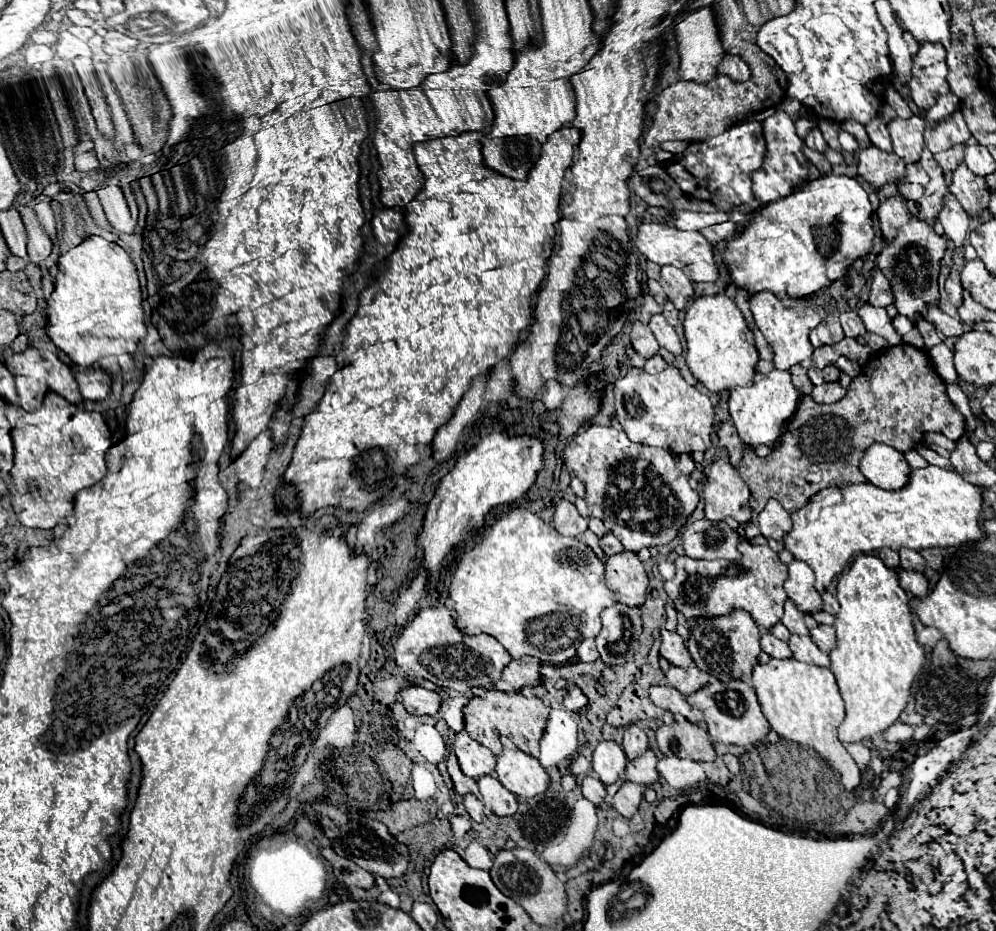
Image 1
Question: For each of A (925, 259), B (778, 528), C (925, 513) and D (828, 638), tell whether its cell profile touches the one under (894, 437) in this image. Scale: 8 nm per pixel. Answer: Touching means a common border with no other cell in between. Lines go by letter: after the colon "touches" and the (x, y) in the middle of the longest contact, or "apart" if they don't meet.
A: apart
B: touches (775, 500)
C: touches (826, 488)
D: apart

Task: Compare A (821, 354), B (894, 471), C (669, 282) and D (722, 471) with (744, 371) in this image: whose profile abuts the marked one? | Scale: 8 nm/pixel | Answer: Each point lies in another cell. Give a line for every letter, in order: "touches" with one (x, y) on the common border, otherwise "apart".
A: apart
B: apart
C: touches (691, 301)
D: apart

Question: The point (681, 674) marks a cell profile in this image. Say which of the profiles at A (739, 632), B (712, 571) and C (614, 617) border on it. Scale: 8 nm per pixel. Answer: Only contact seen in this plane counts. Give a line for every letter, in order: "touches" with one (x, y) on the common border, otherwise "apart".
A: touches (702, 670)
B: apart
C: apart

